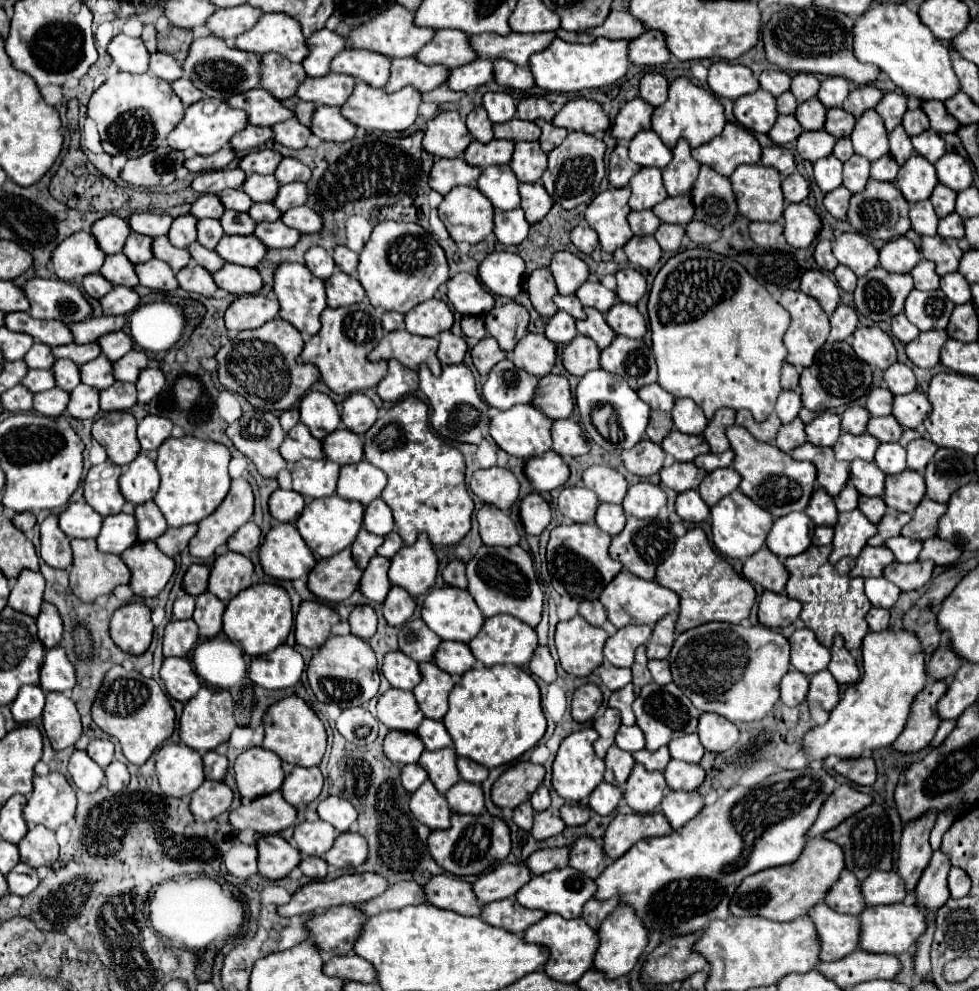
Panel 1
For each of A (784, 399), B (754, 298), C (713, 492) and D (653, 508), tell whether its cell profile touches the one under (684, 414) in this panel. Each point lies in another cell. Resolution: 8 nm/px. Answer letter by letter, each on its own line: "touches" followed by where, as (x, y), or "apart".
A: apart
B: touches (696, 403)
C: apart
D: apart

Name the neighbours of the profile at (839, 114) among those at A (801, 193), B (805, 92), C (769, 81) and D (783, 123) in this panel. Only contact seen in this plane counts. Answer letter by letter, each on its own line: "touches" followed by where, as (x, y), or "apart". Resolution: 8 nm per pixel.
A: apart
B: apart
C: apart
D: apart

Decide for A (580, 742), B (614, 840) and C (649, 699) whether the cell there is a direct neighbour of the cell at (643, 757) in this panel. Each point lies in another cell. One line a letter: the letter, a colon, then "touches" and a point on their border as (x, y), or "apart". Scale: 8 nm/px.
A: apart
B: apart
C: touches (655, 750)

